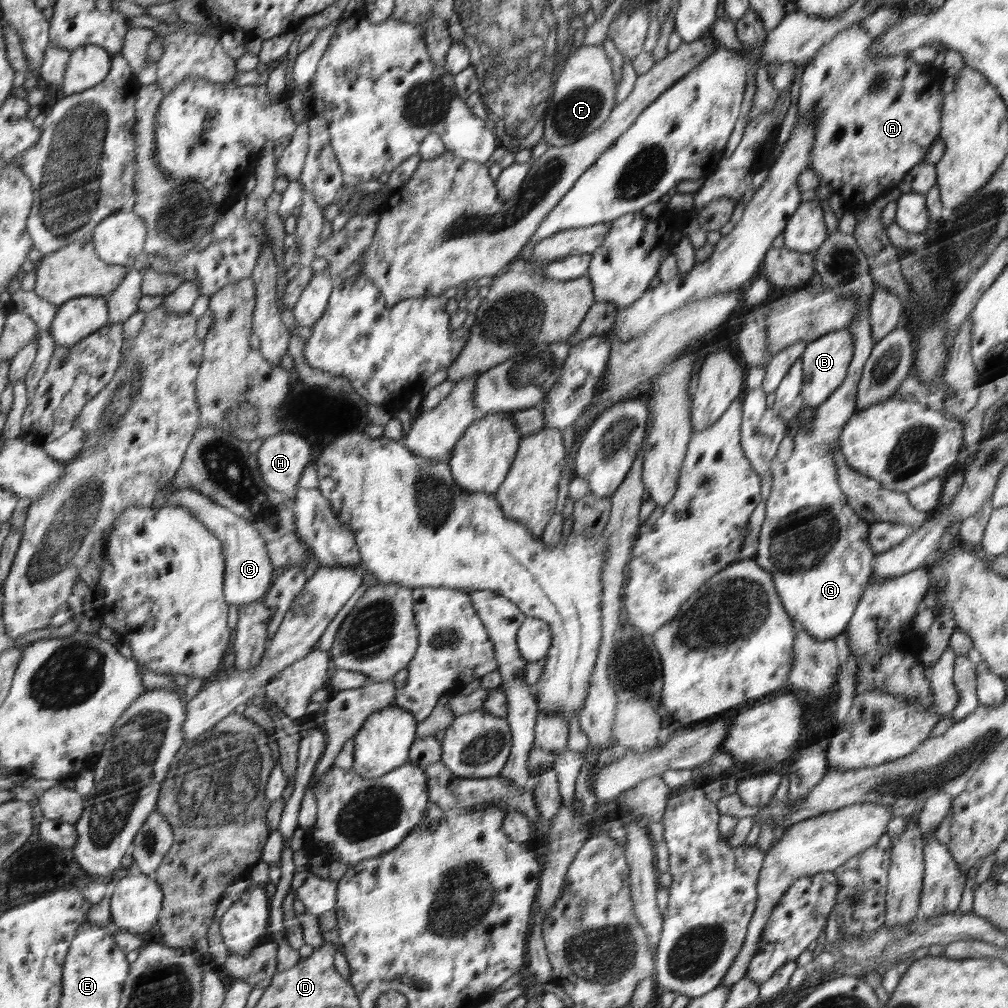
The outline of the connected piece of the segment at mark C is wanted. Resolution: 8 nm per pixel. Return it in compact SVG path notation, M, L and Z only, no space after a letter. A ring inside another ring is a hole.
M182 489L182 494L174 494L174 498L170 498L168 502L178 507L188 507L224 543L224 553L226 554L224 595L226 602L239 607L240 605L249 605L249 602L262 600L275 580L276 570L269 558L265 539L261 537L257 527L242 518L241 515L234 514L234 511L220 506L213 499L192 489Z

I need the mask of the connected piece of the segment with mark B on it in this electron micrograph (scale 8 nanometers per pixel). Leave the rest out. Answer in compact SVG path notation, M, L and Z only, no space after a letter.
M850 329L833 331L817 338L816 341L807 343L801 356L804 375L799 394L801 404L819 407L840 388L848 376L849 365L852 364L853 353L856 351L855 346L856 341L850 334Z

